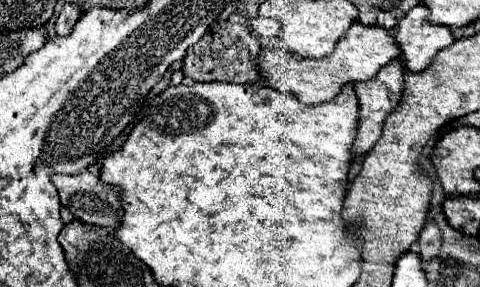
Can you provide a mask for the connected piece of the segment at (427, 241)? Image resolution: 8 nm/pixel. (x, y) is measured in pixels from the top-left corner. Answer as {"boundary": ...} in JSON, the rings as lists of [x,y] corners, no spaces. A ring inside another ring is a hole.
{"boundary":[[[428,220],[424,230],[420,232],[416,250],[422,256],[422,260],[430,260],[430,258],[434,258],[440,252],[440,246],[442,246],[440,228],[438,228],[438,224],[434,220]]]}

